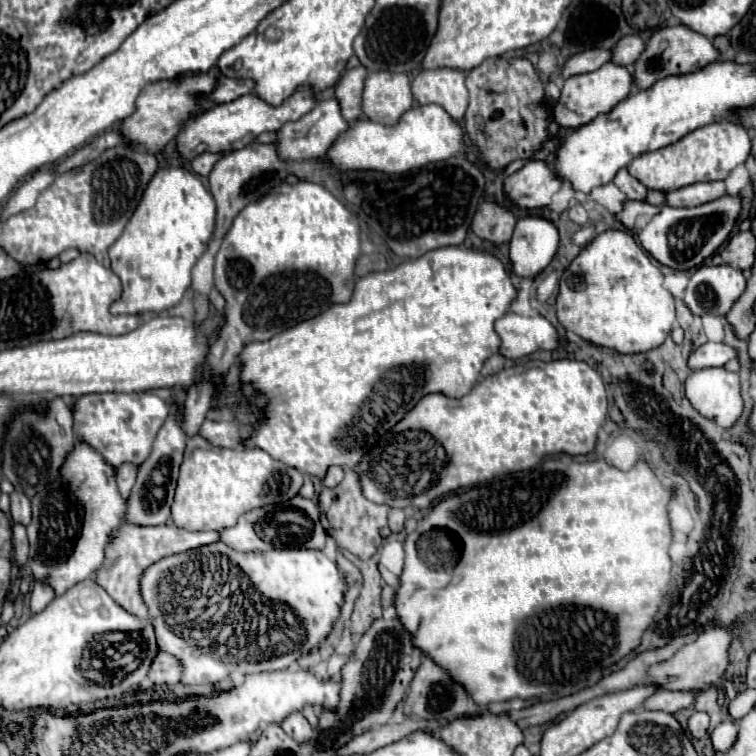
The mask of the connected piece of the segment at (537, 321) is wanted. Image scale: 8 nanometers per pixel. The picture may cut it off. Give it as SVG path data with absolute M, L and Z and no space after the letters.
M507 313L495 321L495 333L501 337L499 353L507 359L525 357L537 349L551 351L559 341L555 327L541 315L523 317Z

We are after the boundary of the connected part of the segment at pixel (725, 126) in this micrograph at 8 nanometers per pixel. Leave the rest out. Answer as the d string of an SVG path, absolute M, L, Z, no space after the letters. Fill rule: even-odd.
M723 119L723 121L715 121L711 125L691 131L687 133L687 137L663 149L639 155L637 159L631 161L627 169L647 189L669 193L669 191L675 191L675 189L681 189L693 183L725 179L737 165L745 163L749 151L751 151L751 139L747 131L739 123Z

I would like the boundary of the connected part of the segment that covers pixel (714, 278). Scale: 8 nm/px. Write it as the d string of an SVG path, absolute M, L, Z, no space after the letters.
M729 265L699 267L685 289L685 303L695 315L725 315L745 291L745 277Z

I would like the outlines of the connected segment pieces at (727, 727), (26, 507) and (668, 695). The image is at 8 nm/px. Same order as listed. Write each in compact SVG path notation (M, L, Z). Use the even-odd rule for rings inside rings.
M725 719L721 721L713 733L711 733L711 741L713 741L713 749L717 753L727 753L731 749L731 745L735 743L735 737L737 737L737 725L731 721L731 719Z
M13 491L11 493L11 517L15 523L27 525L31 521L31 503L25 497L25 493Z
M657 691L653 693L643 707L649 711L665 711L665 713L675 713L683 707L689 707L695 699L697 691Z

